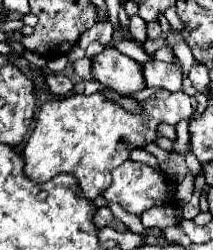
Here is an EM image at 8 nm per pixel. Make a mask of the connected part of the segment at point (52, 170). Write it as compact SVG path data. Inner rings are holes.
M163 89L141 103L141 113L131 113L101 93L71 95L65 99L49 101L41 107L25 145L25 173L39 183L45 183L59 173L77 175L83 195L95 199L111 185L111 171L125 163L133 149L143 149L147 143L155 141L157 133L149 131L149 123L177 125L183 119L191 119L195 109L195 97L189 97L183 91L169 93Z

